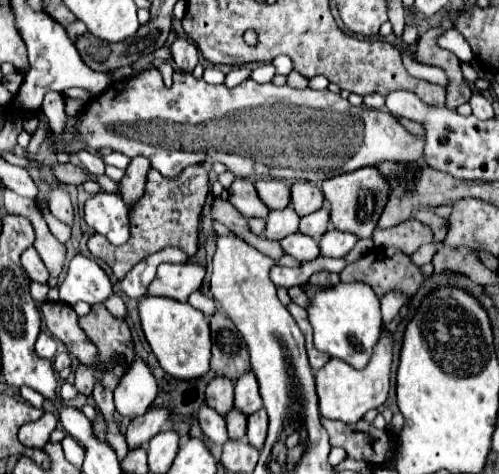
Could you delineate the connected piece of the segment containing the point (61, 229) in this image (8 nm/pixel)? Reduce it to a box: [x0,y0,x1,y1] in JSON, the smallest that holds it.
[40,207,71,244]

